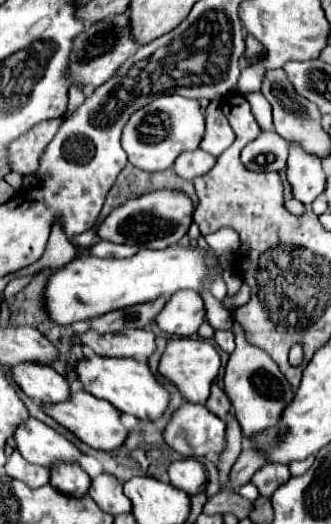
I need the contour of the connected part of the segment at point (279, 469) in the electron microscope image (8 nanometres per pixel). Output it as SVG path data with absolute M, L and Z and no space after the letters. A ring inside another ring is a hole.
M266 464L262 466L262 470L255 472L251 482L260 490L262 496L270 498L278 486L288 482L288 478L290 478L290 472L286 464Z

